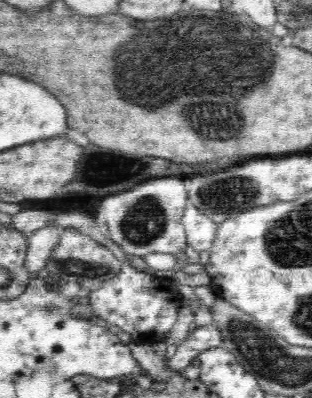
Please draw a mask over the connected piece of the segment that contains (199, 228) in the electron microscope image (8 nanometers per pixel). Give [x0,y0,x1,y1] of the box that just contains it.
[181,202,218,253]

